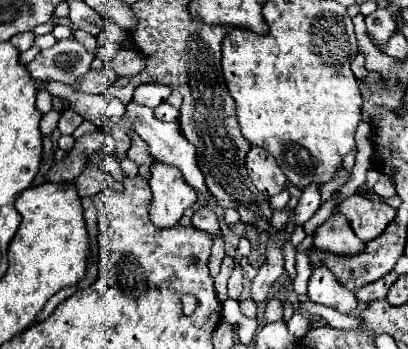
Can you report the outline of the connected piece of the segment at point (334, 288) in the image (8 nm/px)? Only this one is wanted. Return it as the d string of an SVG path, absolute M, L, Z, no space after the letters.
M315 267L313 269L307 295L313 303L333 307L339 313L351 313L357 309L357 303L359 303L355 293L341 287L327 267Z

